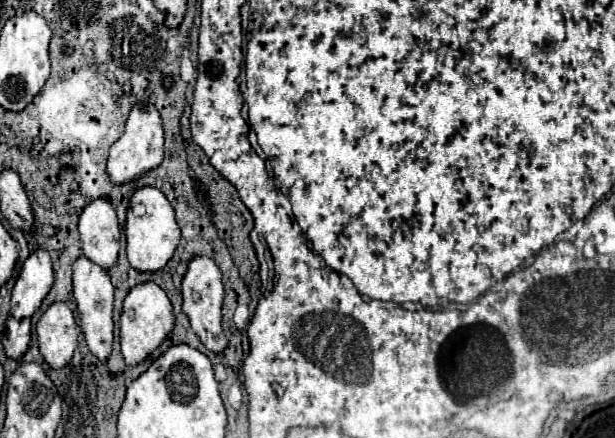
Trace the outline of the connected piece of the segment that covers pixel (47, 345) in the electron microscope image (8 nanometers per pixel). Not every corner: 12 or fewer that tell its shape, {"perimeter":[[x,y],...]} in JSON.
{"perimeter":[[65,303],[37,323],[39,351],[51,369],[77,349],[77,323]]}

